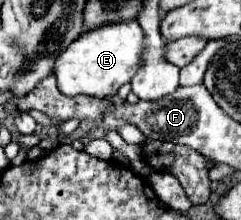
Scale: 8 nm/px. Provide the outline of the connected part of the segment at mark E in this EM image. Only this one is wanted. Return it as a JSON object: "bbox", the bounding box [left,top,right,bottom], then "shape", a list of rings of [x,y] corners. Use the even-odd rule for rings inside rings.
{"bbox":[52,20,144,98],"shape":[[[136,20],[102,24],[94,30],[82,32],[82,36],[78,36],[78,40],[74,40],[54,62],[52,74],[56,76],[58,90],[66,96],[78,96],[78,94],[86,94],[92,98],[114,96],[118,88],[130,82],[136,70],[140,68],[142,42],[144,42],[144,32]]]}

